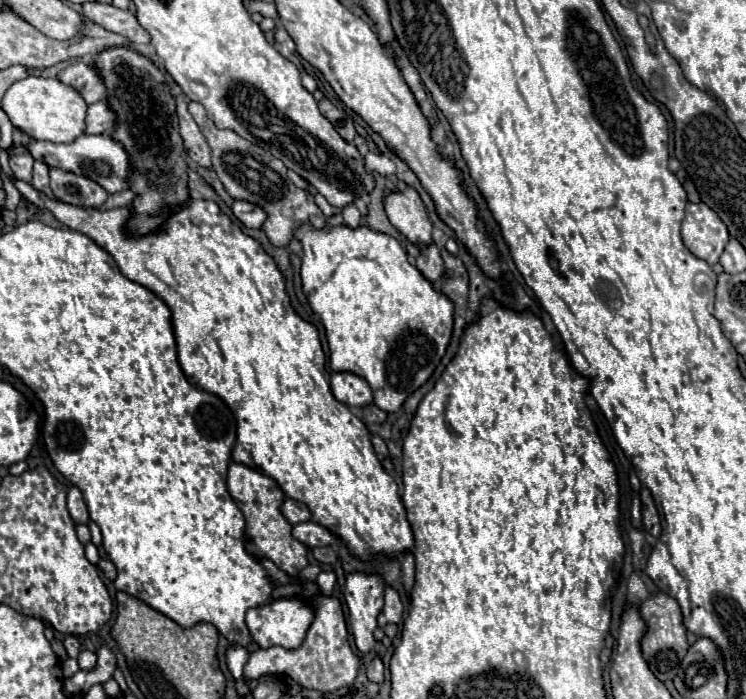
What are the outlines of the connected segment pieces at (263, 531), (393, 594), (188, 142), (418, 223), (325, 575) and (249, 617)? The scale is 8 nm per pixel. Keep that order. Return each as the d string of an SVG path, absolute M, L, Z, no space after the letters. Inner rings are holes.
M231 463L227 473L227 491L245 515L245 549L257 559L273 561L277 567L281 567L281 571L295 579L299 571L307 567L307 547L291 535L291 525L279 509L285 499L285 493L279 489L279 485L255 469L249 469L241 463Z
M385 587L385 605L379 613L379 627L385 627L387 623L399 623L403 617L403 603L399 599L399 593L393 587Z
M173 83L173 95L177 99L177 115L179 115L179 129L181 129L181 137L185 141L185 147L189 151L191 161L195 161L199 167L211 169L211 157L209 157L209 145L205 141L205 137L201 135L197 123L193 121L193 117L187 111L187 103L185 103L185 95L181 91L181 87L177 83Z
M413 187L387 195L385 209L389 221L407 237L407 241L421 249L433 243L431 219L427 217L425 205Z
M321 571L319 577L315 579L315 583L317 583L321 595L331 595L333 585L335 585L335 573L331 573L331 571Z
M291 597L291 599L279 599L261 607L253 607L245 615L245 625L249 629L249 635L253 643L257 643L261 649L279 645L285 649L297 649L309 631L309 623L313 623L313 607L305 607L301 599Z

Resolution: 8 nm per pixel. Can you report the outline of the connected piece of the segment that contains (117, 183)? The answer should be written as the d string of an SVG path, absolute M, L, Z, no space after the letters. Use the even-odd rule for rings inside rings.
M79 135L73 143L51 143L51 141L37 141L31 139L27 147L11 145L7 149L9 155L29 153L33 159L45 159L47 167L63 169L75 175L85 175L99 183L107 193L119 193L127 189L127 175L129 175L129 161L123 145L109 135Z

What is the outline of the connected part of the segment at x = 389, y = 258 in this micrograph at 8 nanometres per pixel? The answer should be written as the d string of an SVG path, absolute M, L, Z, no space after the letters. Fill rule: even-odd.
M309 223L297 227L293 235L303 247L301 285L313 313L325 327L331 371L351 371L363 377L373 391L373 403L387 413L397 411L439 365L451 339L453 303L443 293L435 291L409 263L405 249L391 235L373 231L365 225L357 229L347 225L317 229Z

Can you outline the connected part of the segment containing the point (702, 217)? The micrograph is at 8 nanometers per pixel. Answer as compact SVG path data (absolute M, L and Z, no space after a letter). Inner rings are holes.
M687 203L681 237L685 247L709 265L715 265L719 261L729 241L725 223L705 203Z

